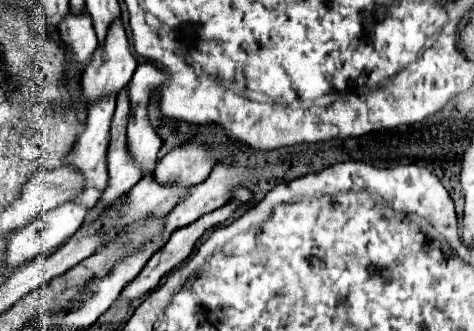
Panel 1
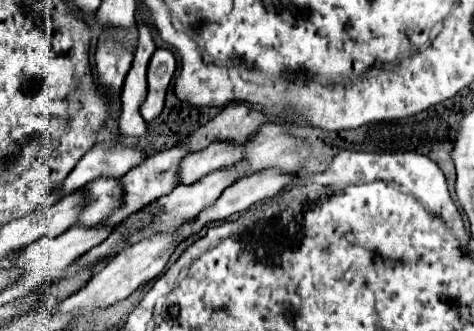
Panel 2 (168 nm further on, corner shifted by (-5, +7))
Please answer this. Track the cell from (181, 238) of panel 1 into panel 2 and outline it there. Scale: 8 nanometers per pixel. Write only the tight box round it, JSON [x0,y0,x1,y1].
[194,169,292,233]

